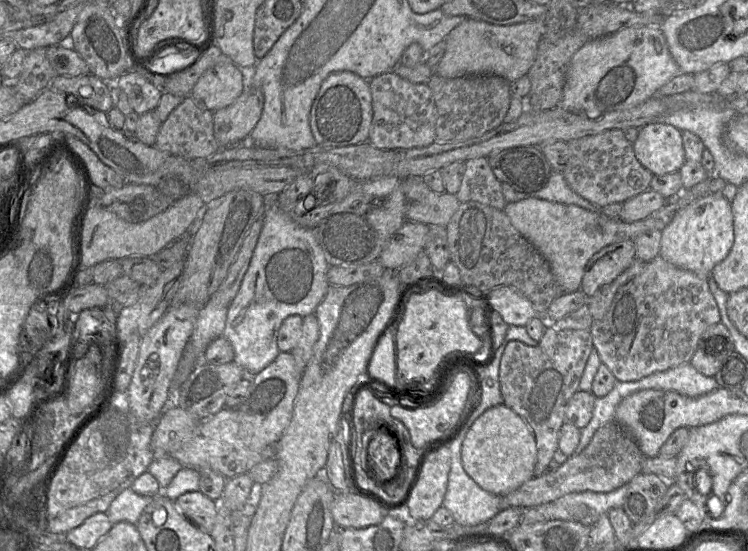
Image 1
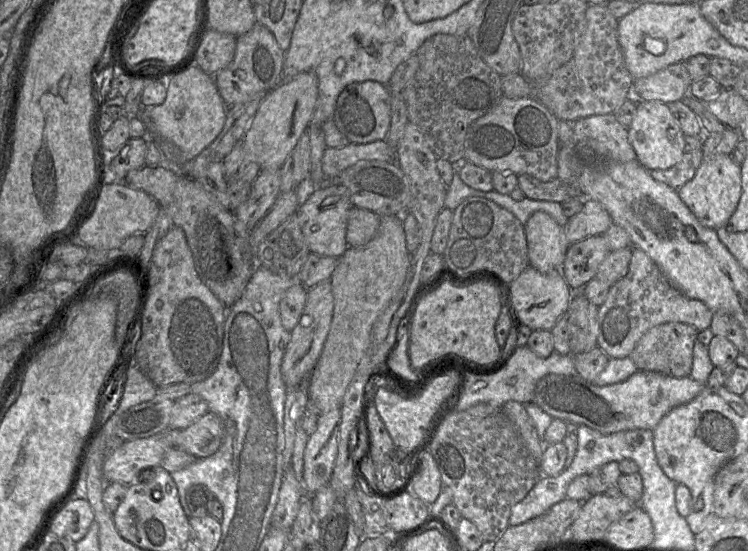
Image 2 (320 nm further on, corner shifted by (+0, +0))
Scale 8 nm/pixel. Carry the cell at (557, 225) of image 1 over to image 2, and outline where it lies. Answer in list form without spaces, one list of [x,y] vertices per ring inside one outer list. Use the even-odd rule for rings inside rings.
[[[537,211],[524,225],[529,265],[542,273],[561,270],[569,243],[564,229],[546,212]]]

